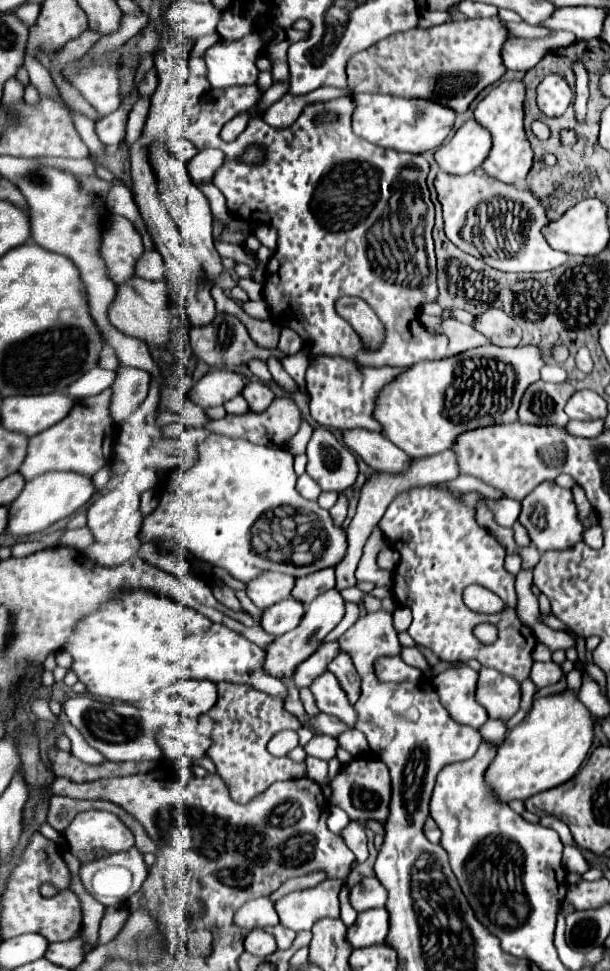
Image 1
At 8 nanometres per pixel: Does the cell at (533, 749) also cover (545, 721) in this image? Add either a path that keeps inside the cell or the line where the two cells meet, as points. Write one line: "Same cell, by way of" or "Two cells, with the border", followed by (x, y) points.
Same cell, by way of (536, 735)

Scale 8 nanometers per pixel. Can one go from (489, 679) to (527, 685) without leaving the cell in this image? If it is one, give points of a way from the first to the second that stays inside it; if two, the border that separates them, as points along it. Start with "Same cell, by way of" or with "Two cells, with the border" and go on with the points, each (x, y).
Two cells, with the border (506, 722), (509, 719), (511, 719), (511, 717), (514, 717), (520, 709), (522, 698), (520, 683)

